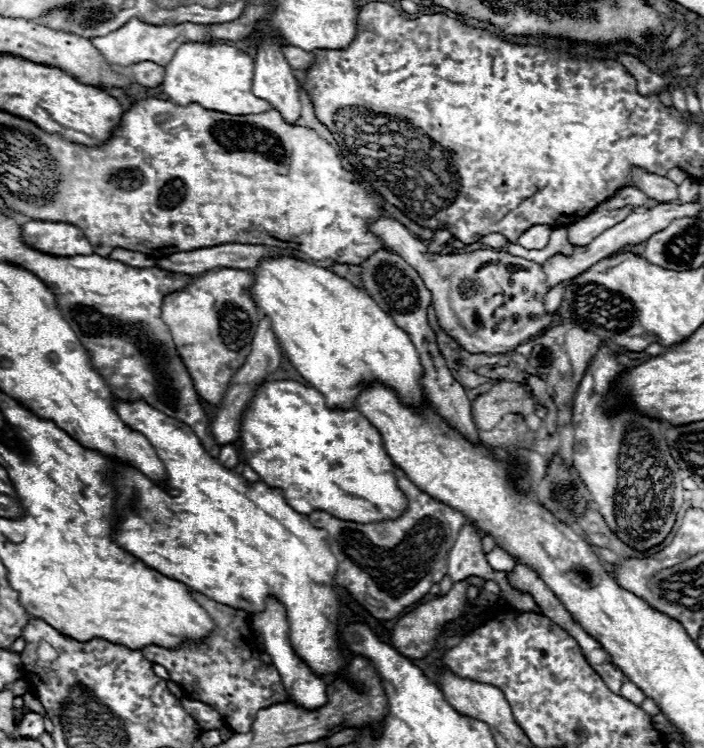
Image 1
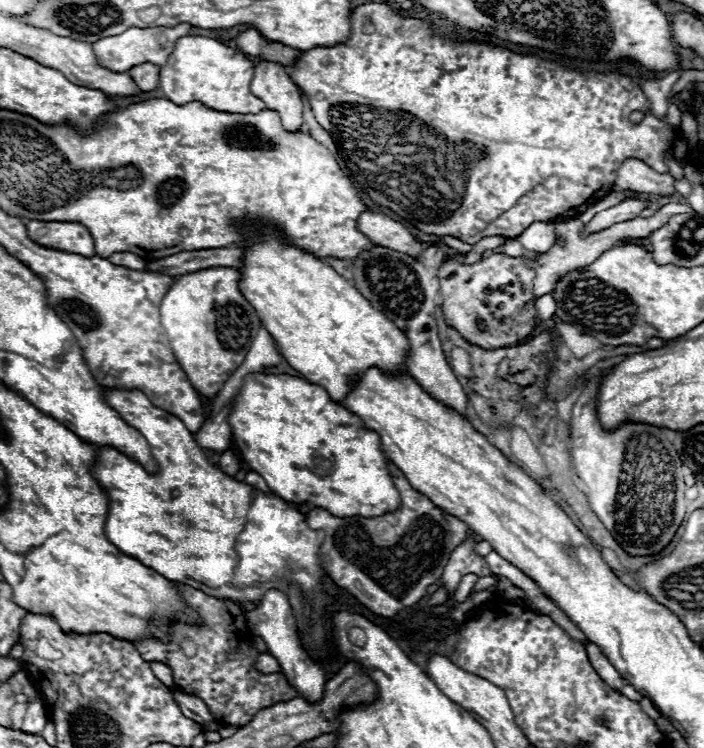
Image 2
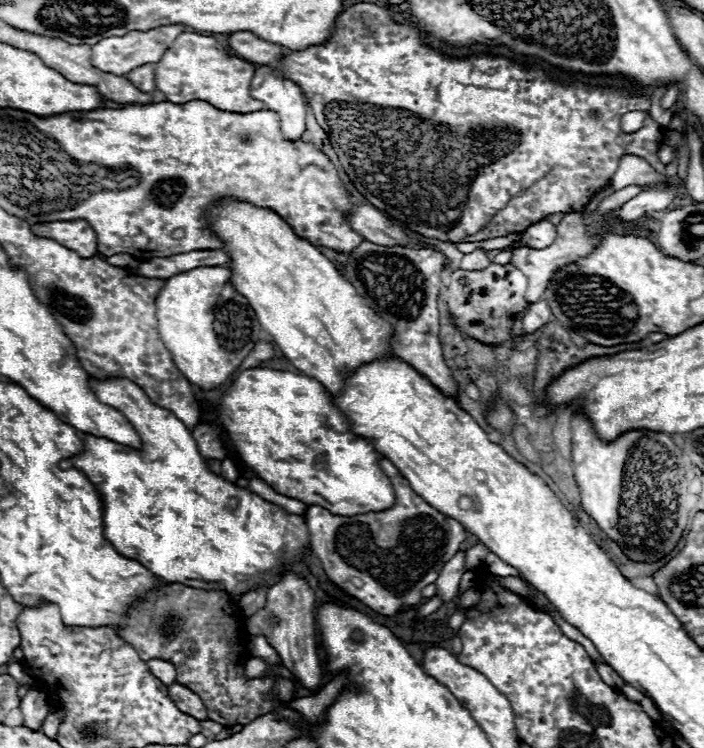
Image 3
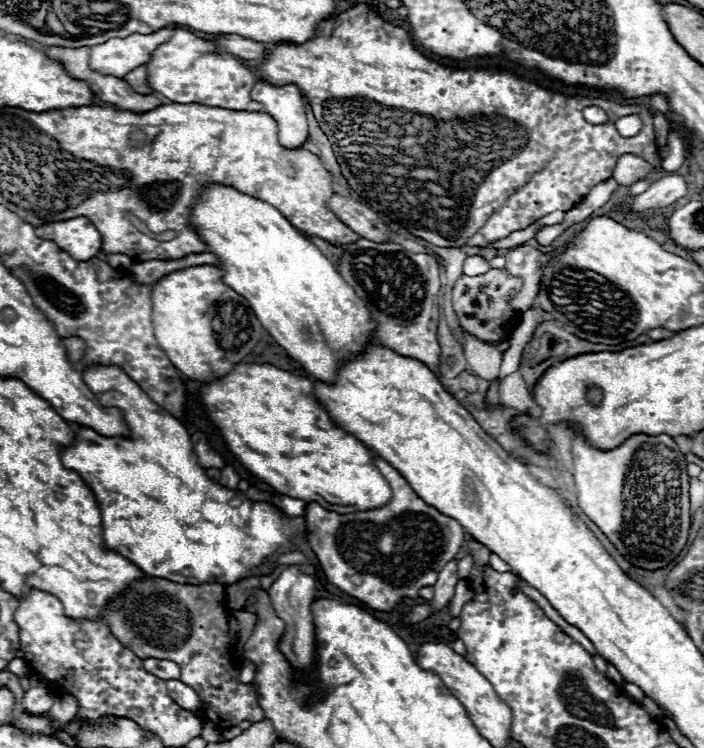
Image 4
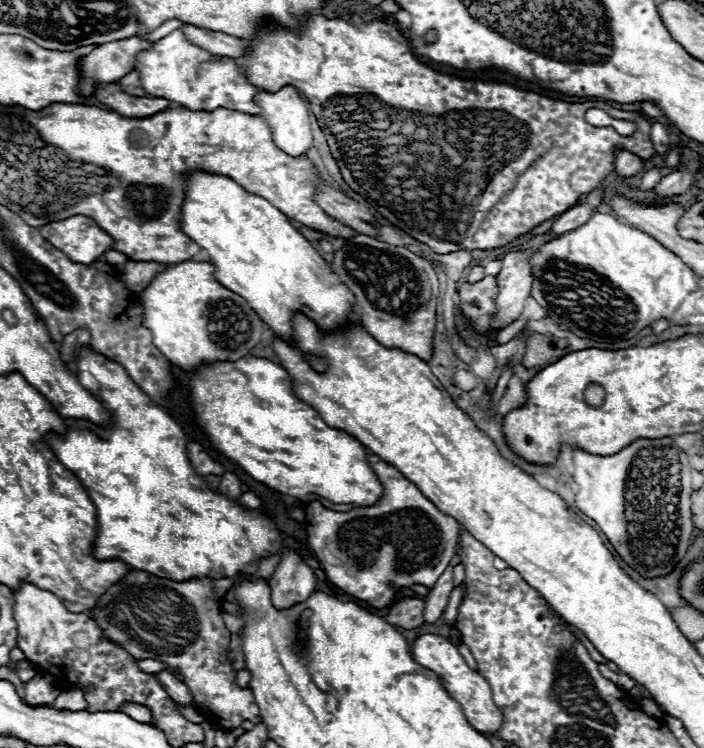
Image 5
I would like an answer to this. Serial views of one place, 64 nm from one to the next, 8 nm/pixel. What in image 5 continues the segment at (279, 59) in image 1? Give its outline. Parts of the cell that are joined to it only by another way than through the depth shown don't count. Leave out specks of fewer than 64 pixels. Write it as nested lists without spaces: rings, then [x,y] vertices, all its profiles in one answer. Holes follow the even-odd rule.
[[[284,86],[278,92],[268,92],[268,90],[258,90],[254,96],[254,102],[262,108],[262,116],[268,120],[272,128],[272,138],[280,150],[292,156],[304,154],[312,146],[312,130],[310,130],[310,120],[308,120],[308,106],[304,96],[294,88],[294,86]]]

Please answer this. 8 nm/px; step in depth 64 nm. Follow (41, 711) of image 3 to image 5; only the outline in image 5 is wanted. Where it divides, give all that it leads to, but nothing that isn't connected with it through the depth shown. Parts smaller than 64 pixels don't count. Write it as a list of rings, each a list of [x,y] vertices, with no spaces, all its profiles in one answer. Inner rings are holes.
[[[36,674],[28,684],[24,684],[24,688],[26,688],[24,702],[28,706],[52,706],[56,696],[60,694],[54,682],[50,682],[50,678],[40,674]]]

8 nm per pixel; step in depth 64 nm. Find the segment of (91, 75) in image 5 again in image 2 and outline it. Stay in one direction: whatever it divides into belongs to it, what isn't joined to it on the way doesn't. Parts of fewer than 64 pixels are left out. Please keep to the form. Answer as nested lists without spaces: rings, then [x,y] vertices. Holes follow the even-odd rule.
[[[178,24],[174,28],[164,28],[164,26],[136,28],[136,26],[132,26],[132,28],[124,30],[122,34],[96,40],[92,48],[96,50],[96,56],[102,66],[110,68],[112,72],[126,72],[132,66],[138,66],[140,62],[156,62],[156,66],[164,66],[176,46],[176,40],[182,36],[190,36],[190,34],[194,34],[194,28],[190,24]]]

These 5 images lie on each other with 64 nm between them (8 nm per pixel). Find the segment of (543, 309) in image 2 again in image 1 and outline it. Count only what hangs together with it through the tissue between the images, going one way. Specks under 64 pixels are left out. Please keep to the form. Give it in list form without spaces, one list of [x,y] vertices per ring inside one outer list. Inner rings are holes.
[[[560,282],[558,286],[554,286],[554,288],[548,292],[548,296],[546,296],[546,300],[544,300],[548,312],[554,312],[554,310],[560,306],[560,302],[562,302],[562,294],[566,292],[566,286],[568,286],[566,282]]]

